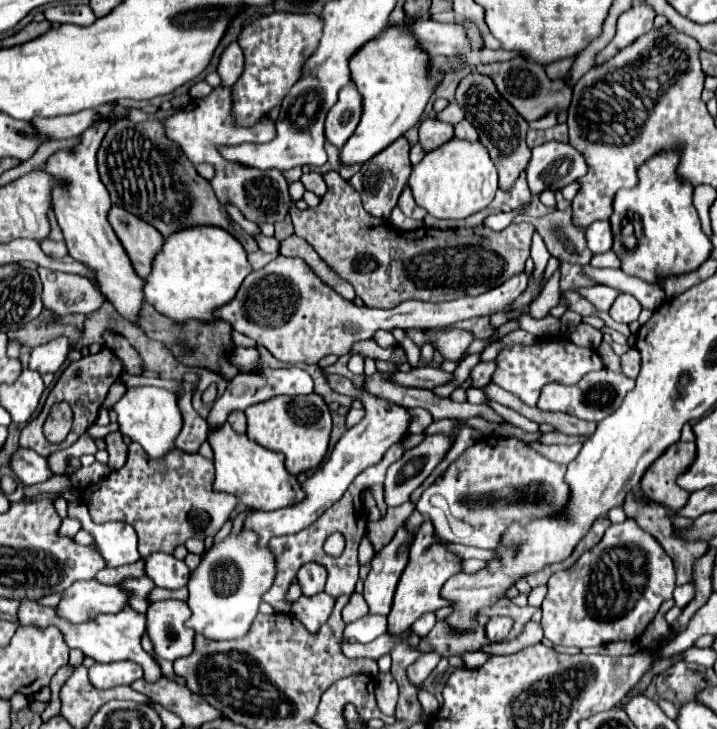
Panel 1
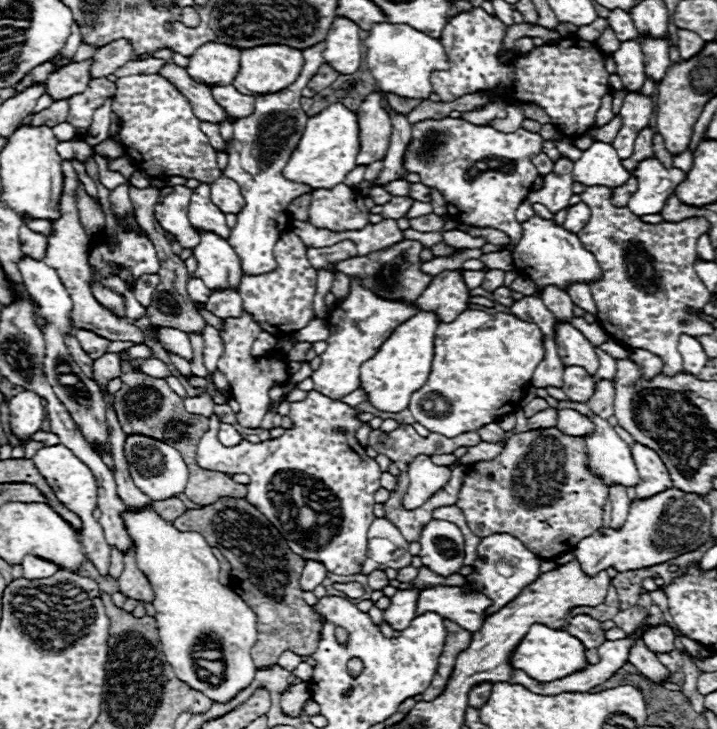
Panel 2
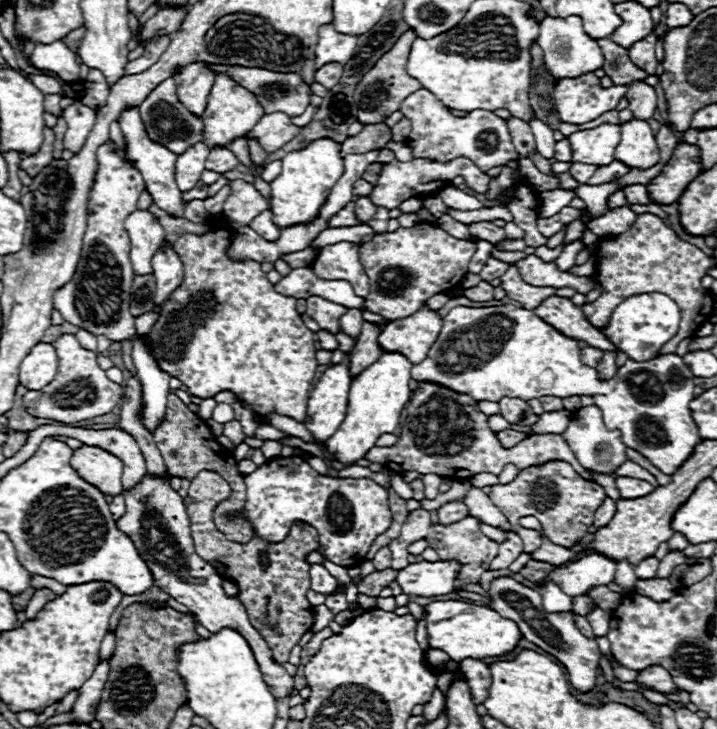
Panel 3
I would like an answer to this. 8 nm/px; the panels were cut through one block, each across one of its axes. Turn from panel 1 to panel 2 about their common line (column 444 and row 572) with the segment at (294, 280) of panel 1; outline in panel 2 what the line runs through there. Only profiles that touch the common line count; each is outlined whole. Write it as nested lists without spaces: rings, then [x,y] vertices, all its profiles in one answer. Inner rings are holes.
[[[306,562],[302,576],[300,576],[300,586],[304,592],[314,590],[318,584],[322,584],[322,580],[326,578],[326,568],[320,562]]]

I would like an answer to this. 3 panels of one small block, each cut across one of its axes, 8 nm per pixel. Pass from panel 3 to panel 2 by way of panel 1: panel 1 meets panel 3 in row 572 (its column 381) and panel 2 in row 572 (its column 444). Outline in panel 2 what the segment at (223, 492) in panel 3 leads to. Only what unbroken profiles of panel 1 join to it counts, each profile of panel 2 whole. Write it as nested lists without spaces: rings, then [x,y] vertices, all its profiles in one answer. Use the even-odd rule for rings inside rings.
[[[168,498],[152,502],[162,518],[170,520],[178,530],[198,532],[210,546],[216,546],[230,562],[230,586],[238,596],[258,614],[258,640],[252,648],[252,662],[256,666],[276,664],[282,652],[290,650],[298,656],[310,656],[318,646],[320,618],[312,606],[302,600],[298,578],[304,568],[304,558],[292,554],[282,534],[244,498],[222,498],[198,510],[186,510],[182,500]],[[180,516],[180,518],[178,518]],[[258,604],[258,606],[256,606]],[[264,608],[272,616],[264,618]],[[262,612],[262,614],[260,614]]]

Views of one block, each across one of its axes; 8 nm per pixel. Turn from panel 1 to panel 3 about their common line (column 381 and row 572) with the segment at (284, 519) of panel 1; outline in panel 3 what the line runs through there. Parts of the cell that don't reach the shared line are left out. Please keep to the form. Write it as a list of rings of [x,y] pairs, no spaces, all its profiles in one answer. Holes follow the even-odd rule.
[[[438,560],[438,562],[418,562],[398,570],[396,582],[406,594],[412,596],[440,596],[454,592],[454,582],[460,574],[458,560]]]

